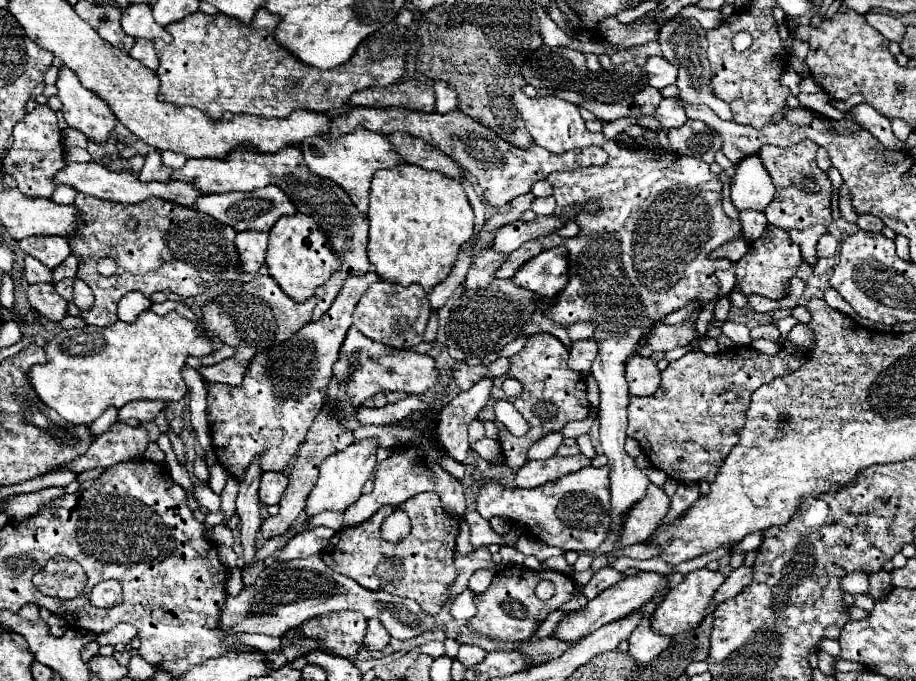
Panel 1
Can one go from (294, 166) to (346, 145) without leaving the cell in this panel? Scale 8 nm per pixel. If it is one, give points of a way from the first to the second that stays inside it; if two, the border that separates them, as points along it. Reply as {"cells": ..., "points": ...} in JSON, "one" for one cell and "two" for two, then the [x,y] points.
{"cells":"two","points":[[300,147],[305,164],[317,176],[339,184],[349,195],[357,210],[361,214],[367,215]]}

